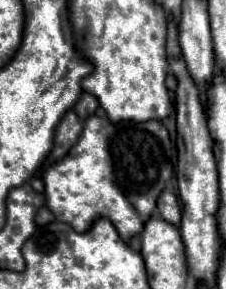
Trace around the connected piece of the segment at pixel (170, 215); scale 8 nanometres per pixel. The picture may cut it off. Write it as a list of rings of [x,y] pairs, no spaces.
[[[168,190],[162,192],[162,196],[158,198],[156,214],[174,226],[180,226],[180,204],[172,192],[168,192]]]

